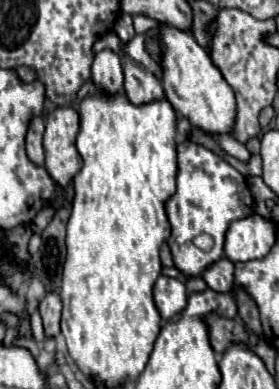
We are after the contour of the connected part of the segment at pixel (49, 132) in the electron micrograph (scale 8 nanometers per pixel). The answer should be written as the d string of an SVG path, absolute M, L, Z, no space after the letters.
M60 106L48 114L44 132L46 170L60 186L66 186L82 168L82 158L76 150L78 130L80 118L72 106Z

